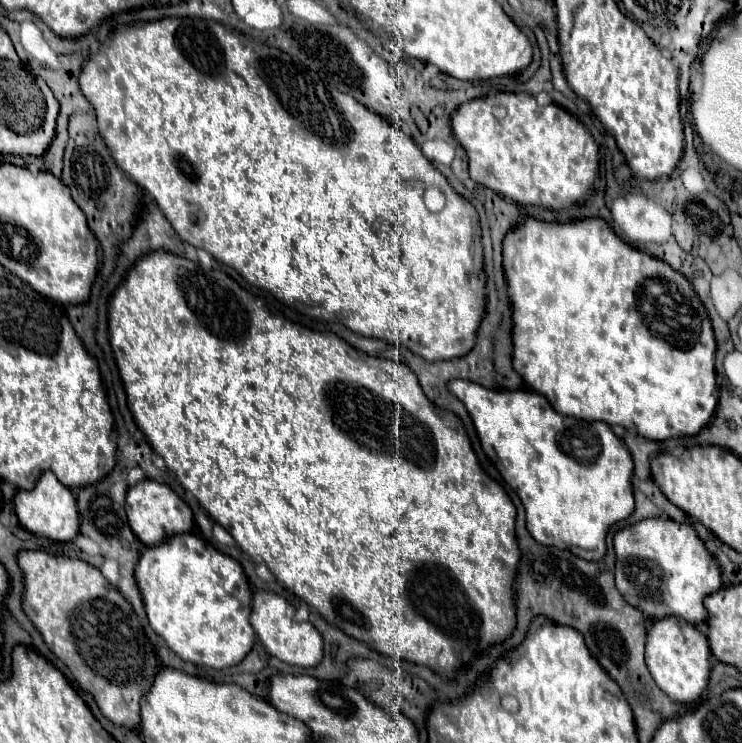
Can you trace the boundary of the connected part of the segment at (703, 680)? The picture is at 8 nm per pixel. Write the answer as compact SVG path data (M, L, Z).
M679 616L657 620L651 626L645 644L645 662L657 686L673 702L691 704L707 688L709 674L711 674L711 650L709 650L707 636L701 634L693 624L681 620Z

